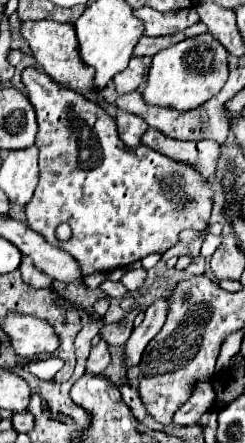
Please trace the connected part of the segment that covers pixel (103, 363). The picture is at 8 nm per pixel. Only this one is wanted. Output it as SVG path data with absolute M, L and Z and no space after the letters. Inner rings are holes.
M100 341L98 345L92 347L92 353L88 357L88 365L86 365L86 371L90 373L102 373L110 363L110 351L108 351L108 345L104 341Z

